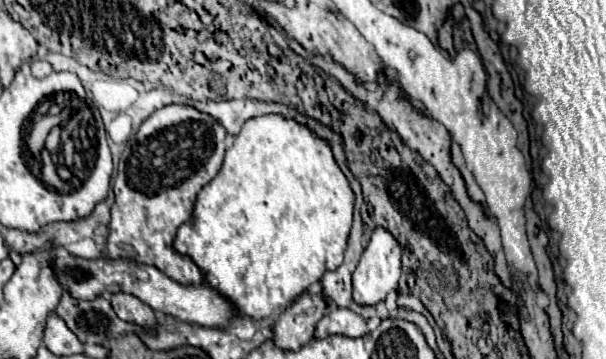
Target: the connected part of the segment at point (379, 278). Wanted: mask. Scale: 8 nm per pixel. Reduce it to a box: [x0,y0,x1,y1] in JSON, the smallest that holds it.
[352,226,404,304]

